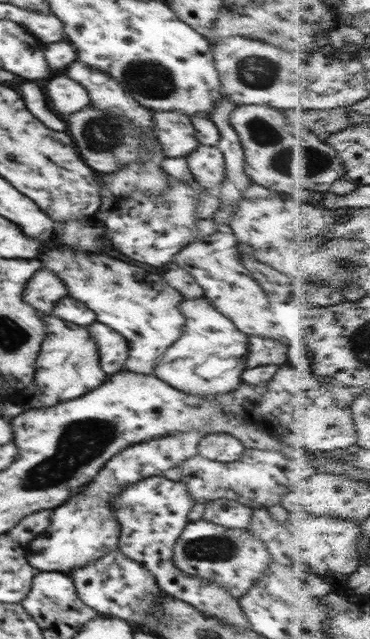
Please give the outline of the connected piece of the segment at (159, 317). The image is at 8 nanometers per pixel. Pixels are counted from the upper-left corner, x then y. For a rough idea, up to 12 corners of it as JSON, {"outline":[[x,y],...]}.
{"outline":[[61,246],[37,260],[151,374],[185,298],[159,274]]}

